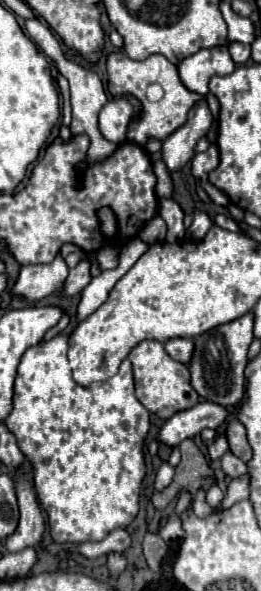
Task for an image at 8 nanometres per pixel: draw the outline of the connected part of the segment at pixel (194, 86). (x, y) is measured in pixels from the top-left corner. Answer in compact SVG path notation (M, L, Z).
M211 47L211 49L201 49L179 65L179 77L183 79L183 85L197 93L203 95L203 99L209 95L209 79L213 75L229 75L233 73L235 63L229 55L229 47Z

